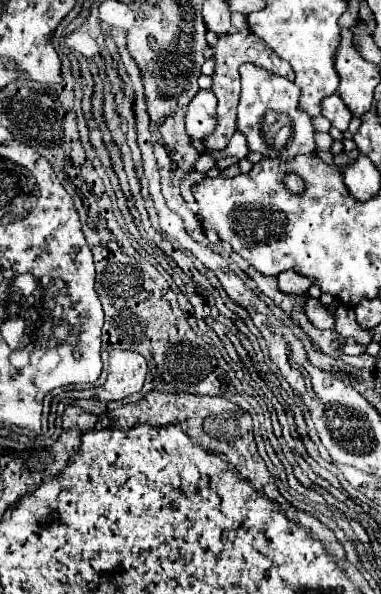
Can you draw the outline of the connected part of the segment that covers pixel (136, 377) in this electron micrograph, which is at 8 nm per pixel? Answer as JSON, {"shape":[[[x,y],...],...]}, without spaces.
{"shape":[[[110,350],[110,368],[108,378],[102,386],[96,388],[98,400],[112,402],[124,400],[130,394],[142,390],[148,366],[144,356],[126,350]]]}

